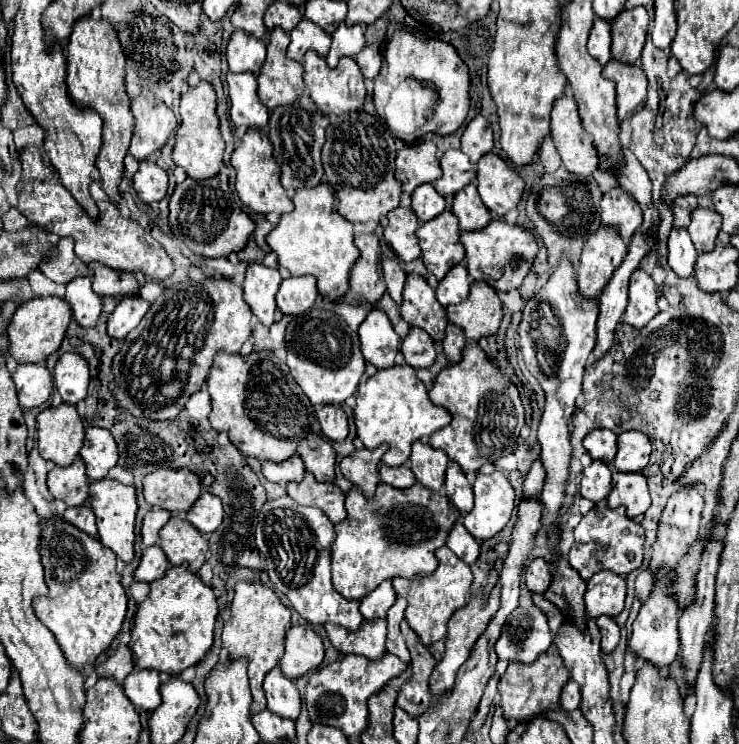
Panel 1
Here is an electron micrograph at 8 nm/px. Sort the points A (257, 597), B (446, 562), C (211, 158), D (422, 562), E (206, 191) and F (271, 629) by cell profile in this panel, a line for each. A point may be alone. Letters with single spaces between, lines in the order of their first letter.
A F
B
C
D
E

